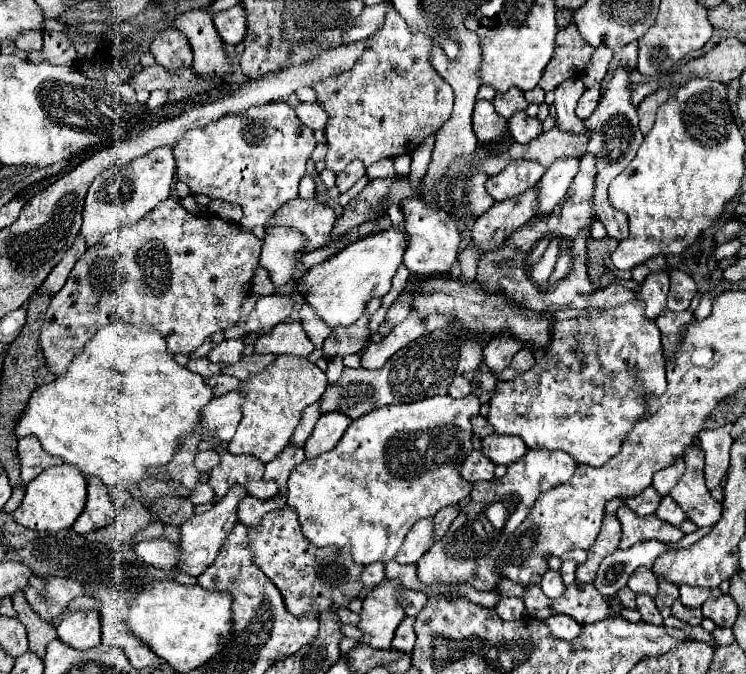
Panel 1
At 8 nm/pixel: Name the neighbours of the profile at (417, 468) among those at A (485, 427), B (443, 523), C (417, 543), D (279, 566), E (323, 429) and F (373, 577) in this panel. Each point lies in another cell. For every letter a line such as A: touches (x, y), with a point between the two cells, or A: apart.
A: touches (471, 423)
B: touches (445, 506)
C: touches (409, 530)
D: touches (324, 545)
E: touches (331, 448)
F: touches (375, 562)

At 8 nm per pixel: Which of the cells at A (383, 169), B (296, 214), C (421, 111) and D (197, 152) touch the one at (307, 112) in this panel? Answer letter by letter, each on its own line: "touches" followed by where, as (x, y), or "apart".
A: apart
B: apart
C: touches (325, 111)
D: touches (302, 122)

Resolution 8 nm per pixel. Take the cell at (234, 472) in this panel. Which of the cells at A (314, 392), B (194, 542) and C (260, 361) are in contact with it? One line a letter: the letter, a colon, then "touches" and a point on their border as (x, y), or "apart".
A: touches (244, 454)
B: touches (231, 486)
C: apart

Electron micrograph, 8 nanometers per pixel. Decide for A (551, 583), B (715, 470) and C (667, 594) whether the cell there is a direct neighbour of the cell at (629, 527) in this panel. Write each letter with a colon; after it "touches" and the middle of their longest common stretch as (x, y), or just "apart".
A: apart
B: apart
C: apart

